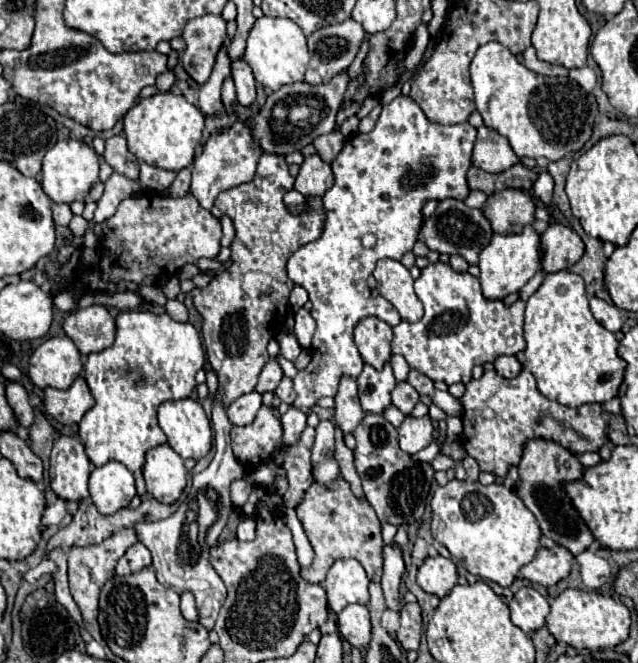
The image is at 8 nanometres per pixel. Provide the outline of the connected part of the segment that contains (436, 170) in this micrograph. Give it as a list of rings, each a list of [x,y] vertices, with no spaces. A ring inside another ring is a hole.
[[[395,98],[391,104],[383,106],[383,112],[375,124],[375,128],[367,134],[357,134],[351,140],[345,142],[343,150],[331,164],[335,174],[335,184],[331,190],[323,194],[323,212],[325,212],[325,224],[321,238],[315,242],[309,242],[301,246],[287,262],[289,278],[295,286],[301,286],[309,294],[311,302],[311,316],[317,322],[313,346],[311,346],[311,362],[305,370],[297,372],[293,378],[297,400],[293,402],[295,408],[311,414],[311,408],[317,404],[323,396],[335,396],[339,380],[343,376],[351,376],[353,380],[359,378],[359,372],[363,370],[363,360],[357,352],[357,346],[353,342],[353,330],[357,322],[361,322],[367,316],[375,316],[389,326],[397,326],[401,322],[399,312],[385,300],[385,298],[373,298],[371,290],[367,286],[367,278],[375,268],[375,262],[381,258],[401,260],[405,252],[413,250],[413,244],[419,236],[419,222],[421,222],[421,208],[429,200],[465,200],[465,196],[471,192],[467,186],[467,170],[471,166],[471,150],[475,142],[477,130],[469,122],[443,126],[431,122],[425,112],[419,108],[419,104],[413,100],[413,114],[411,104],[407,98]]]

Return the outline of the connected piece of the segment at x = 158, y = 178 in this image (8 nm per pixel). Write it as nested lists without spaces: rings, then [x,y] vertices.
[[[139,162],[139,184],[143,190],[147,192],[163,192],[171,186],[171,182],[175,180],[175,172],[171,170],[163,170],[157,166],[149,166],[147,162]]]

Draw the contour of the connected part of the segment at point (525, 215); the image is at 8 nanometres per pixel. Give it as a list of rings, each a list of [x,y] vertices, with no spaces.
[[[507,188],[489,196],[483,214],[491,222],[495,234],[519,234],[525,226],[535,222],[535,204],[525,192]]]

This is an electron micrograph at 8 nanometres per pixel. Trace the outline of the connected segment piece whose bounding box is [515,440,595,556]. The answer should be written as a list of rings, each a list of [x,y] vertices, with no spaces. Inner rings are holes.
[[[529,440],[523,450],[523,458],[519,464],[519,482],[515,486],[517,496],[535,514],[543,536],[567,548],[573,556],[577,556],[579,552],[585,552],[595,542],[595,536],[591,534],[591,530],[587,528],[579,512],[575,512],[571,498],[563,490],[565,482],[581,480],[583,472],[585,472],[583,464],[559,444],[547,442],[547,440]],[[561,508],[563,508],[563,514],[559,514]]]

